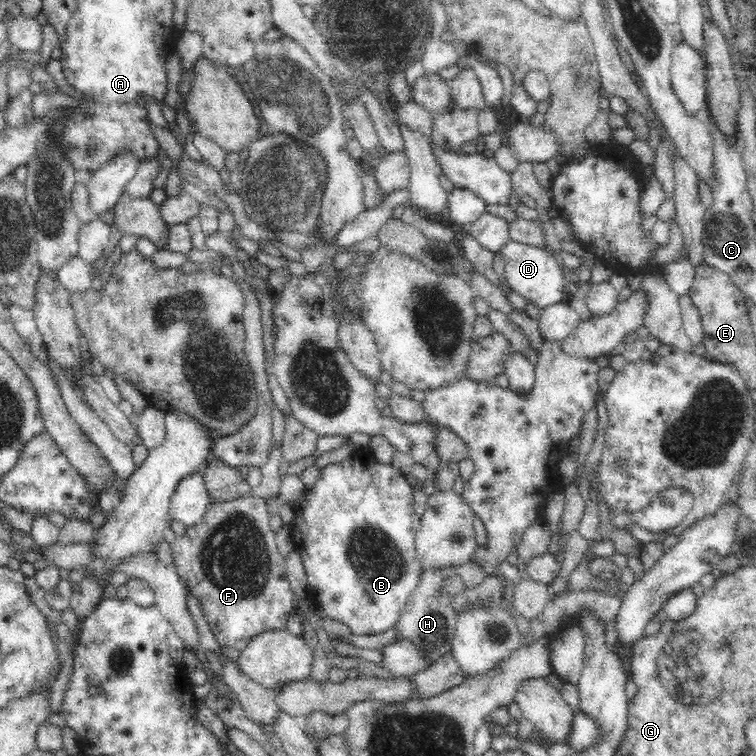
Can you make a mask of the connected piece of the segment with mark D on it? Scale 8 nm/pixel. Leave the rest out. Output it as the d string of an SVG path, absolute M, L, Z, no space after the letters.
M509 240L500 250L505 260L503 282L512 291L524 296L528 304L538 306L541 311L549 306L565 302L570 286L562 273L552 251L536 245Z

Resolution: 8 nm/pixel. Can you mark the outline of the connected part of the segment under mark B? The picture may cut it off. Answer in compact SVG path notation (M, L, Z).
M357 447L357 452L341 462L327 464L320 472L316 484L312 488L306 488L304 496L293 503L294 520L290 524L291 537L295 543L296 552L302 558L305 574L307 575L307 597L324 616L328 616L339 622L343 622L350 628L353 634L384 633L392 626L400 612L405 608L410 595L416 590L421 579L420 565L414 556L414 536L419 526L419 518L414 511L413 488L406 481L405 476L396 470L392 464L382 464L370 447Z

